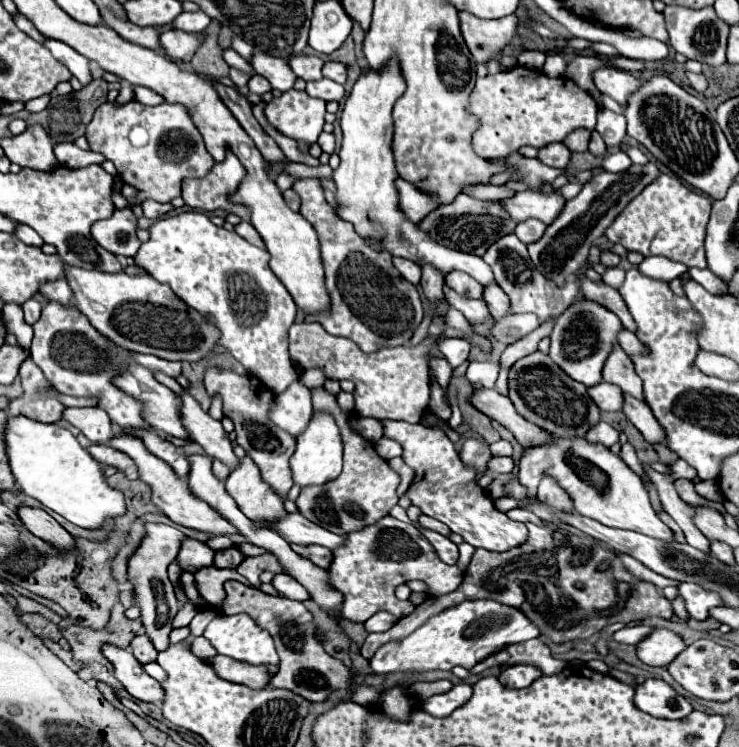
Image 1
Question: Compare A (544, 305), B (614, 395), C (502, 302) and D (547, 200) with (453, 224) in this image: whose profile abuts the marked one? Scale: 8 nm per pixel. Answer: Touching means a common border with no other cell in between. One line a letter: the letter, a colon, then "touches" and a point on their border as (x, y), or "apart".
A: touches (495, 240)
B: apart
C: apart
D: touches (508, 213)

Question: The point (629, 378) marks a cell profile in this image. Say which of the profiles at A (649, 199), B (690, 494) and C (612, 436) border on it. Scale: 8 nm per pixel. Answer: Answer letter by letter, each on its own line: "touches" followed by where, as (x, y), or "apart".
A: apart
B: apart
C: apart

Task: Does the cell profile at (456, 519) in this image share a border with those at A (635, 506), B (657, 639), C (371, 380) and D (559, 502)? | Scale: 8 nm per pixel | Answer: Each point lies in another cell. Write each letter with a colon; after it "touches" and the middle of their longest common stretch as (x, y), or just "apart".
A: touches (497, 508)
B: apart
C: touches (400, 420)
D: apart

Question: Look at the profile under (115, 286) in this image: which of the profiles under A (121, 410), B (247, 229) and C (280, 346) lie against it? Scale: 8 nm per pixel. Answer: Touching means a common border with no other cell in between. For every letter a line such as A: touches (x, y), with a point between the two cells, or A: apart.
A: touches (117, 344)
B: apart
C: touches (188, 306)

